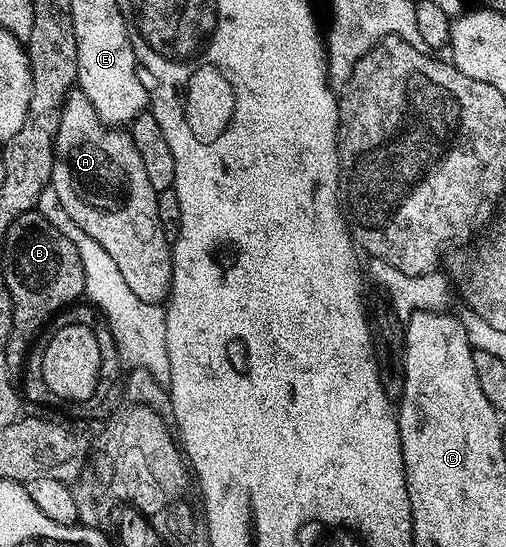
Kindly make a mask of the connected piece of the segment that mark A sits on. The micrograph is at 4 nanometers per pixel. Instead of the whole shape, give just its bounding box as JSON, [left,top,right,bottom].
[49,89,172,304]

